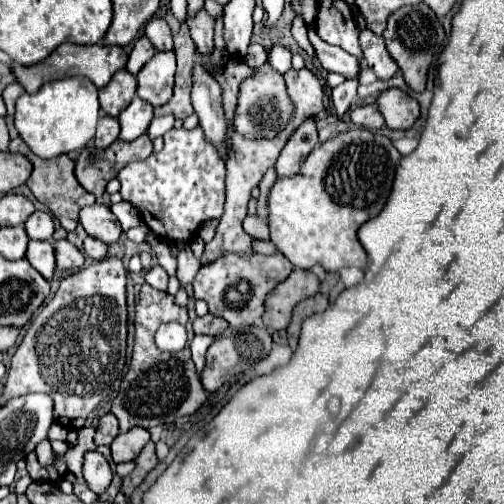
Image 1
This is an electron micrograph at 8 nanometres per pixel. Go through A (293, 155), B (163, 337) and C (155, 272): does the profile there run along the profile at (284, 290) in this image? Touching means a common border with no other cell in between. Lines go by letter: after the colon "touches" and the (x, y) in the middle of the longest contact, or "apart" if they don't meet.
A: apart
B: apart
C: apart

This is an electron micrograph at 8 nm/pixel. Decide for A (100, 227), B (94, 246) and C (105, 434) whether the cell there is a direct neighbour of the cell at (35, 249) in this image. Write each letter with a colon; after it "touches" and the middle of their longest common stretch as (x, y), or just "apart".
A: apart
B: apart
C: apart

